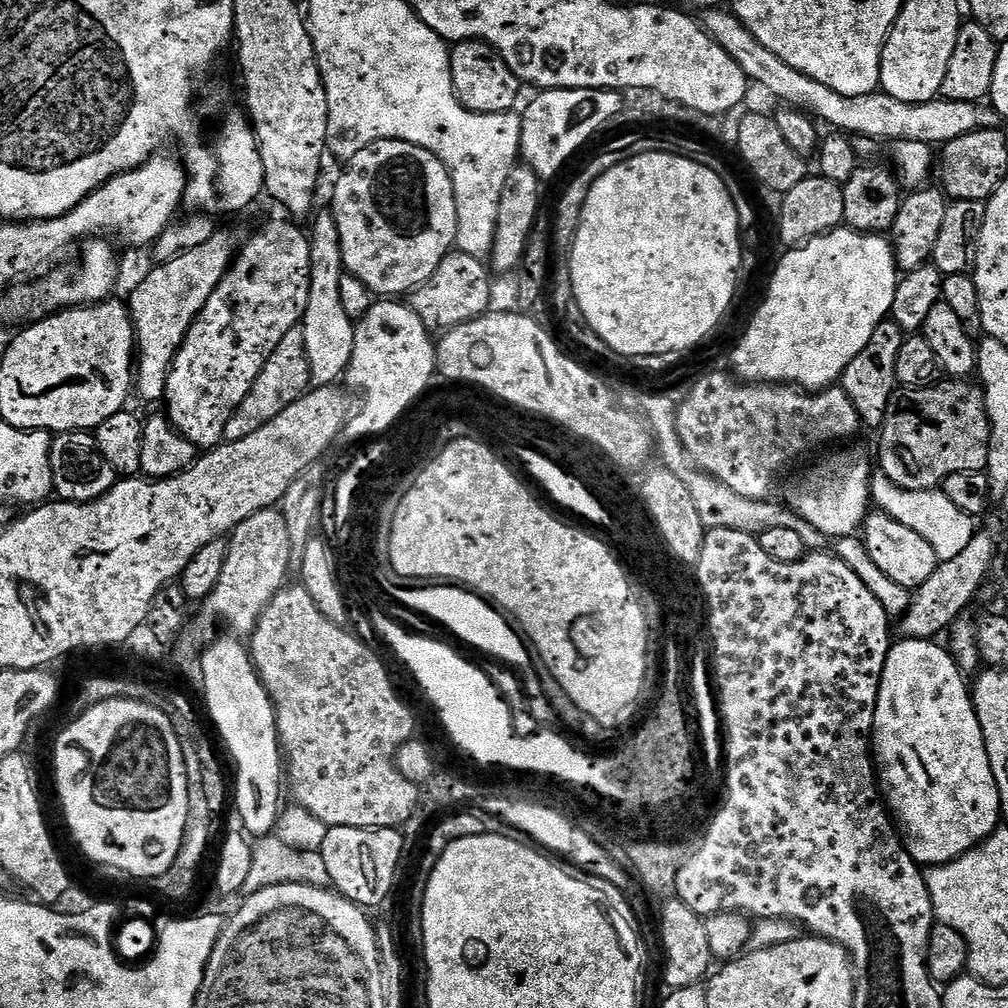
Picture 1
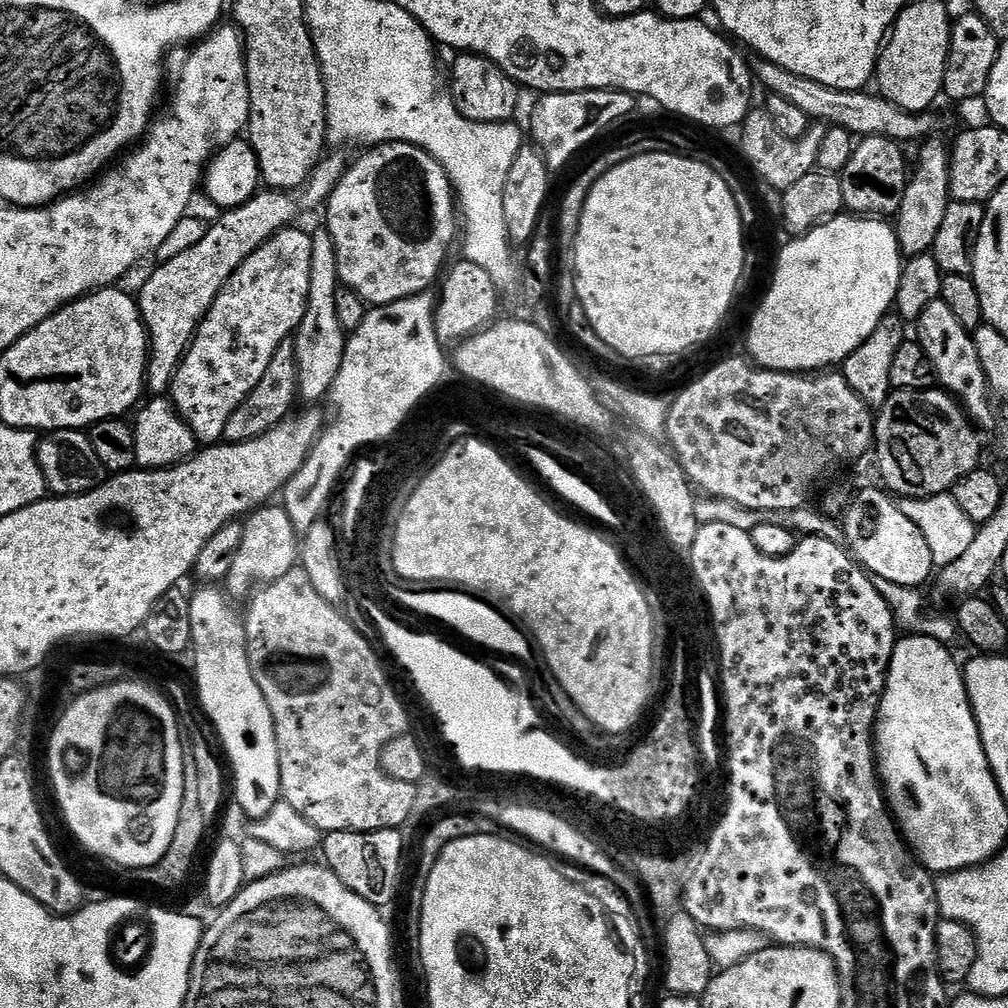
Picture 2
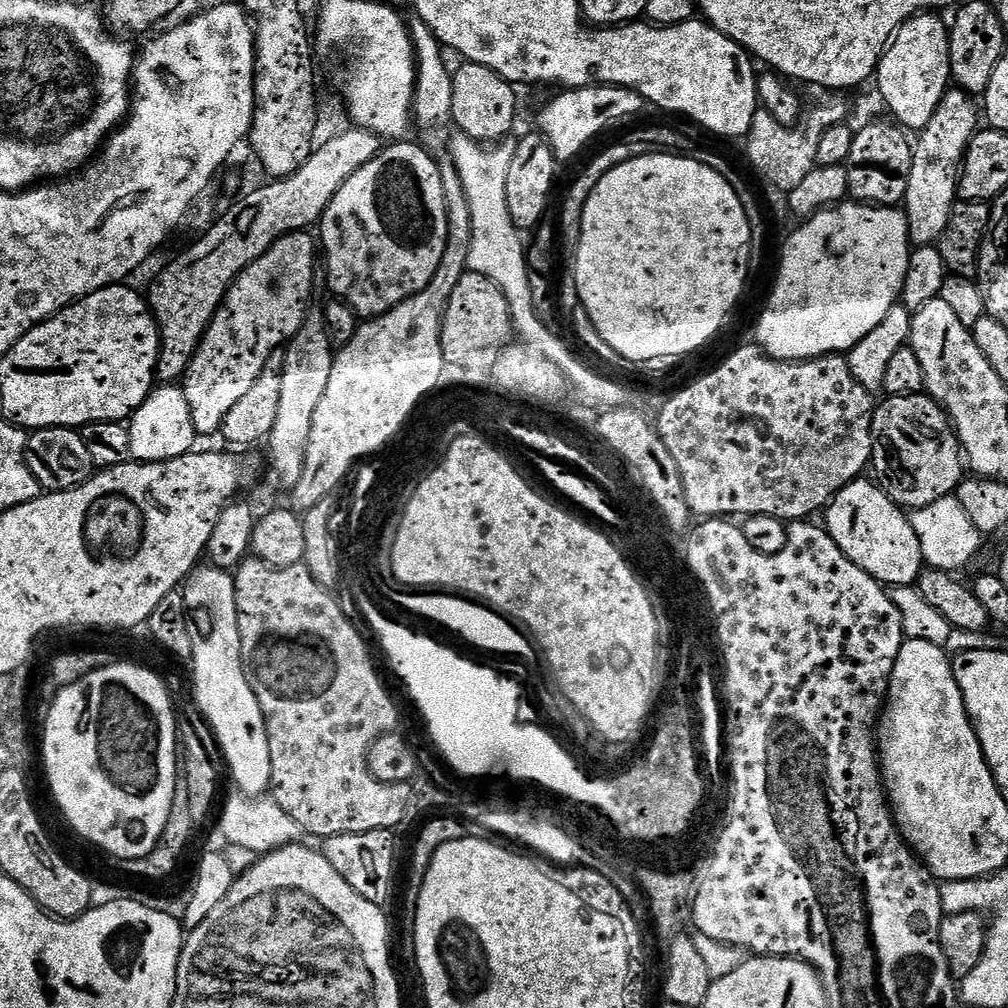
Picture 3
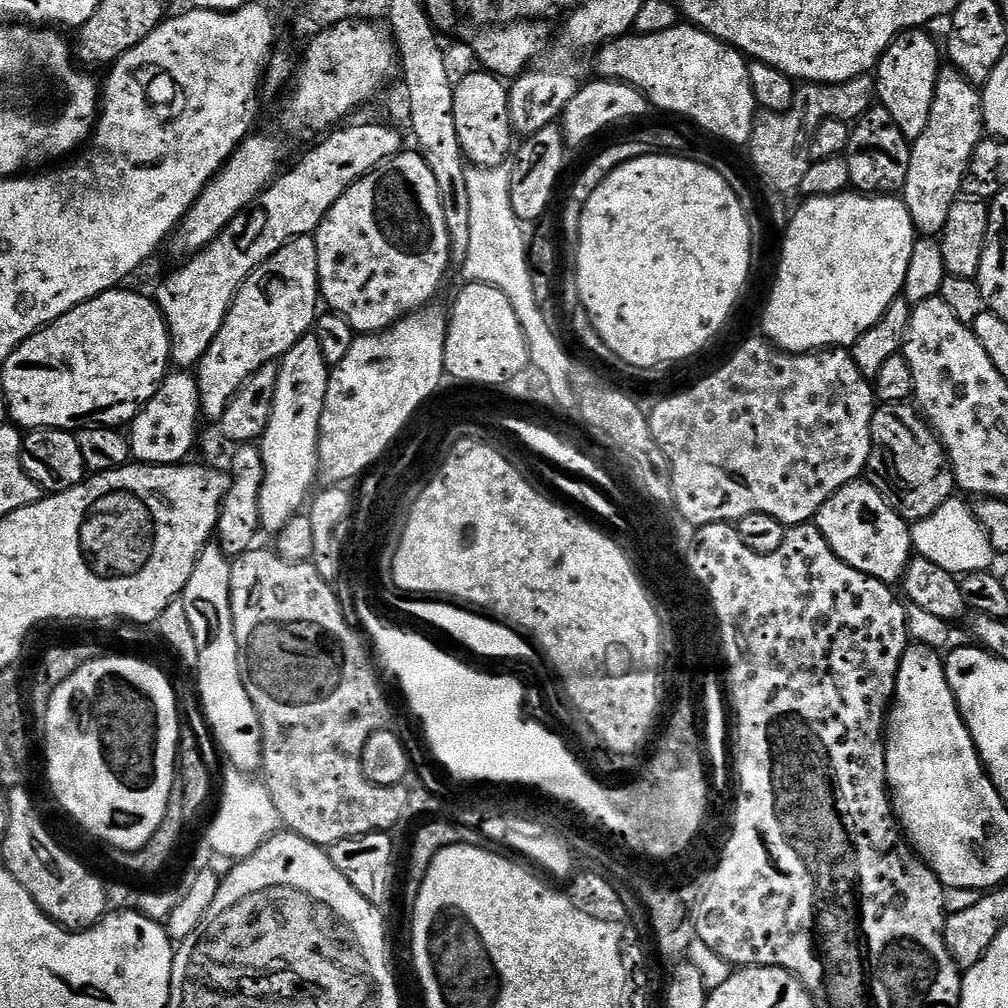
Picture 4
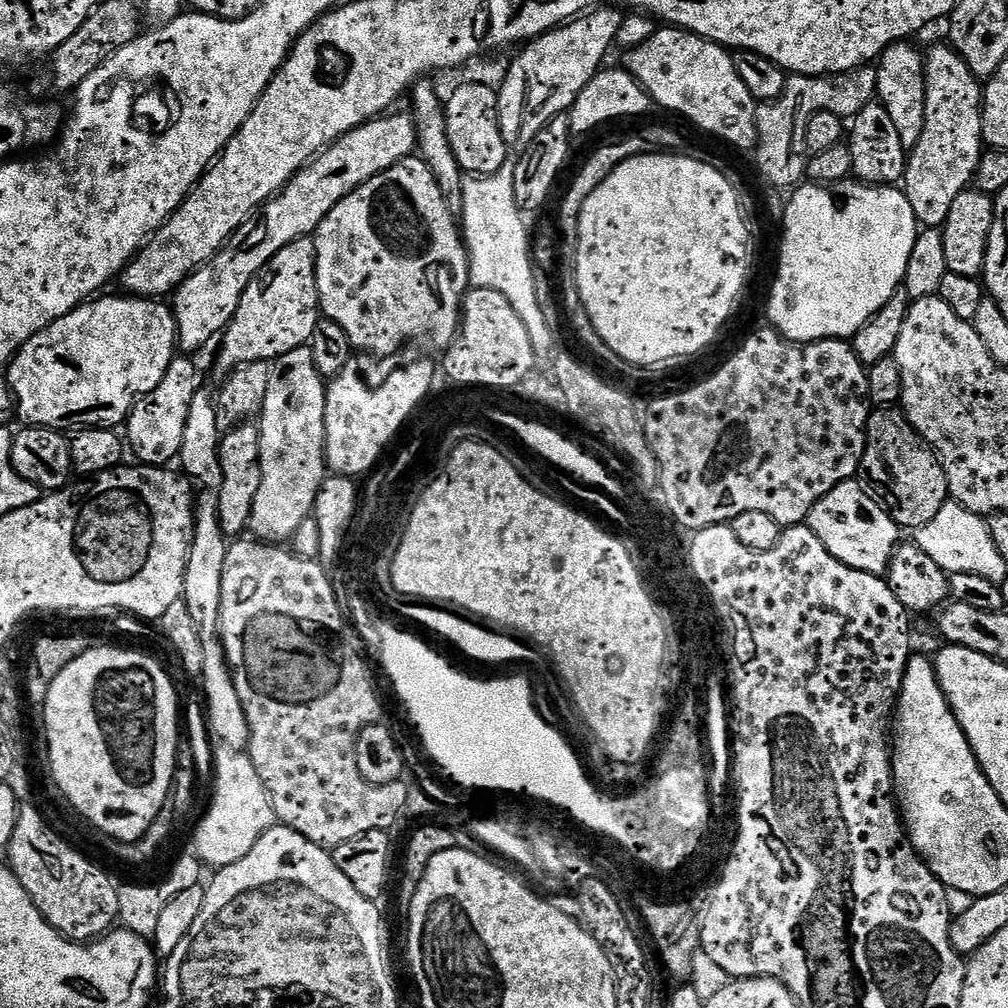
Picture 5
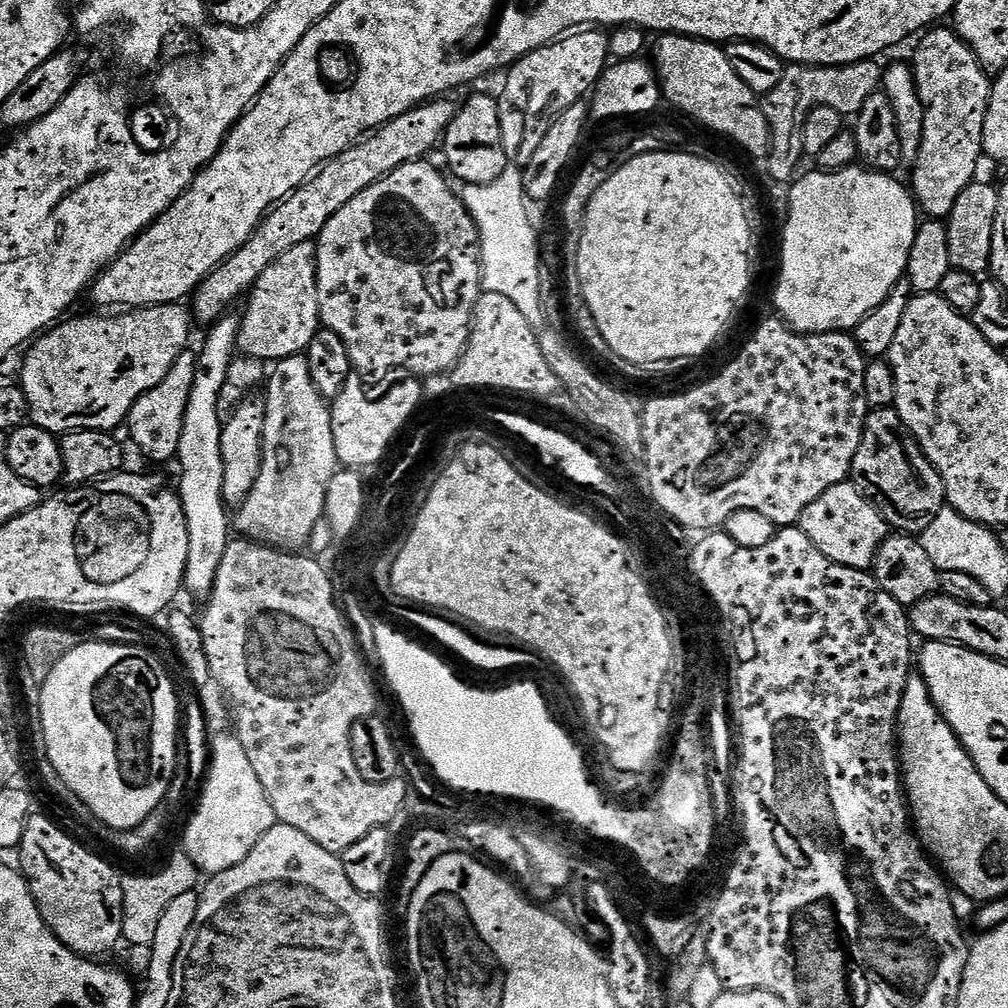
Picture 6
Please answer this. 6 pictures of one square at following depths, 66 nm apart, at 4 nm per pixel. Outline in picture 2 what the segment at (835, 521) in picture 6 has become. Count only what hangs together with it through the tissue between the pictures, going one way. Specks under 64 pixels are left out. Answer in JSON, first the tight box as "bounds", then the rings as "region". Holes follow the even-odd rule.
{"bounds":[842,488,937,589],"region":[[[864,488],[853,500],[851,497],[847,501],[842,513],[847,547],[860,567],[873,577],[884,578],[902,587],[923,589],[923,584],[931,576],[933,579],[937,567],[930,554],[930,546],[922,530],[918,530],[918,526],[914,526],[914,522],[902,514],[899,503],[877,488]]]}

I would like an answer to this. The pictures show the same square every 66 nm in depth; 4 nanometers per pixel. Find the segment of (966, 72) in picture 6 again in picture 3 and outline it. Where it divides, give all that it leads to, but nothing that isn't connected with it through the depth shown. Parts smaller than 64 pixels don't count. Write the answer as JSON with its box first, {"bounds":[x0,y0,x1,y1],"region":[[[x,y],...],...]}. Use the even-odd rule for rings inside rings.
{"bounds":[902,87,978,245],"region":[[[949,87],[934,110],[934,118],[930,118],[915,137],[910,182],[902,205],[904,217],[908,219],[908,239],[913,245],[935,245],[942,238],[942,230],[946,230],[946,222],[950,222],[952,208],[958,202],[956,179],[960,176],[960,164],[968,144],[978,131],[976,112],[978,116],[978,104],[973,97],[961,88]]]}

